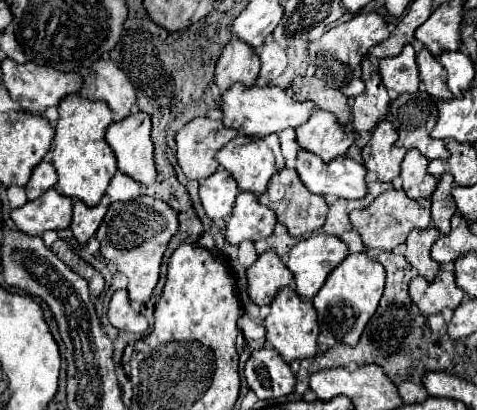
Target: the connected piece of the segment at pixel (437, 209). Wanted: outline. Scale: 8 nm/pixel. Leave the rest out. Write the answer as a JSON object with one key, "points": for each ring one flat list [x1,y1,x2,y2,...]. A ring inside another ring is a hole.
{"points":[[442,174,438,188,434,190,430,198,432,200,432,222,434,222,434,228,440,230,442,234,450,232,450,216,456,212,454,198,450,194,452,186,454,186,452,174]]}

